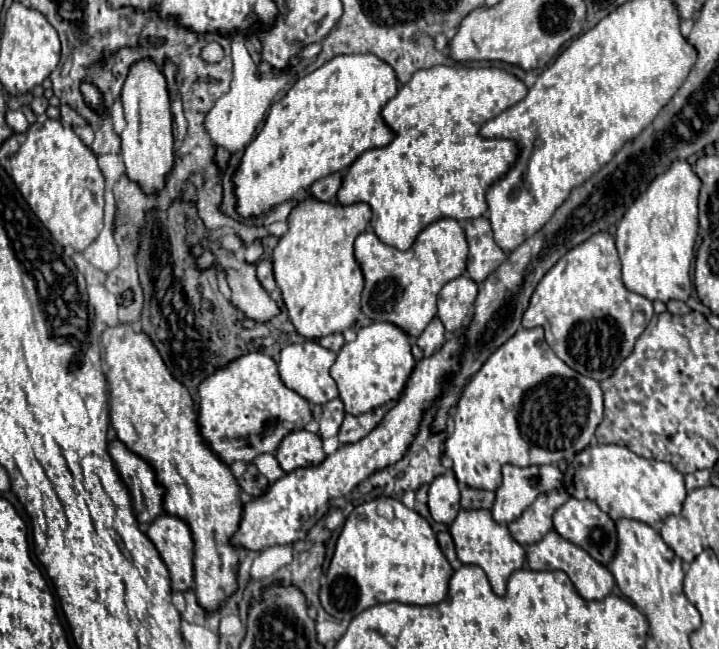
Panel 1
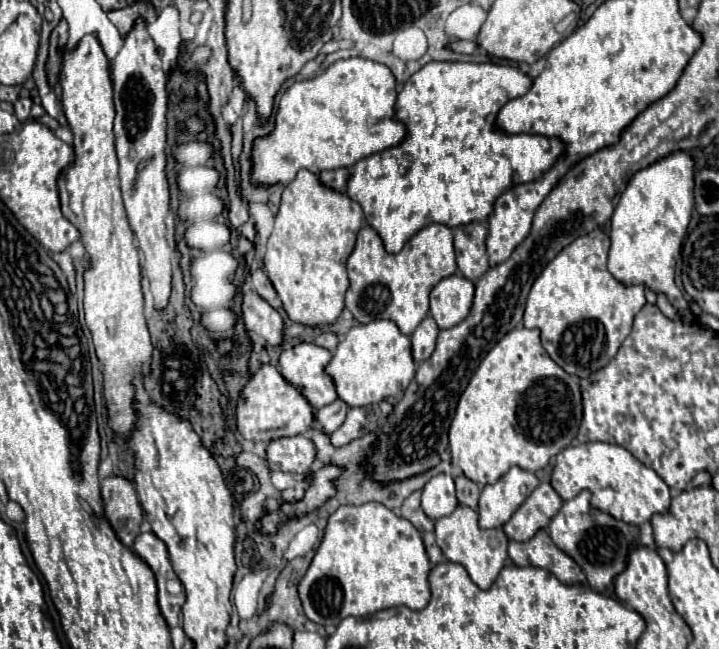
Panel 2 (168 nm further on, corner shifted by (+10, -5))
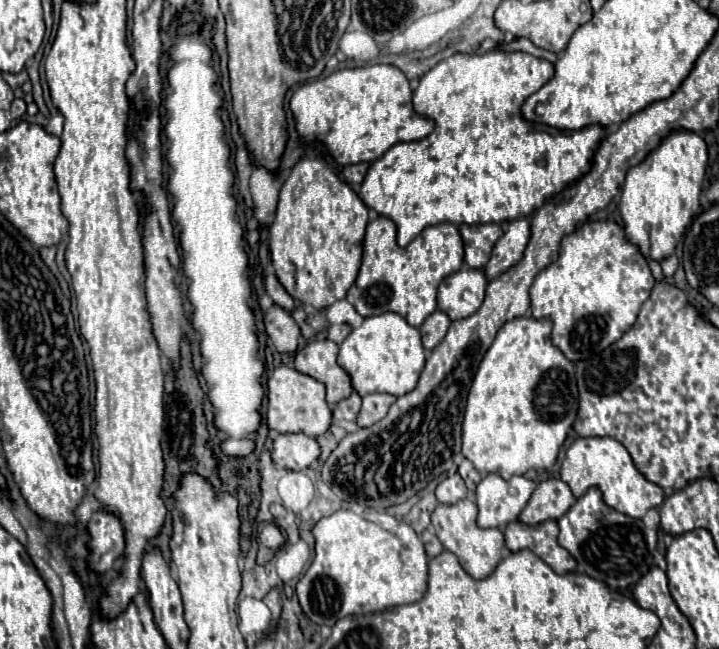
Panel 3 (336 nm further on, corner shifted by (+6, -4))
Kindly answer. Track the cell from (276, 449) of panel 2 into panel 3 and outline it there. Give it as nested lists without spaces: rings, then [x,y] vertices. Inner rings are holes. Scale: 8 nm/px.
[[[304,433],[278,435],[272,447],[272,461],[286,469],[308,469],[320,457],[320,447],[314,437]]]

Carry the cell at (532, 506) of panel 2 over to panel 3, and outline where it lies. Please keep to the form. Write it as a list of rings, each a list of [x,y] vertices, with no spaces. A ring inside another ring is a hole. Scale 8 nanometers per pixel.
[[[546,479],[538,483],[518,519],[528,525],[536,525],[548,519],[560,519],[574,505],[574,501],[576,497],[562,479]]]

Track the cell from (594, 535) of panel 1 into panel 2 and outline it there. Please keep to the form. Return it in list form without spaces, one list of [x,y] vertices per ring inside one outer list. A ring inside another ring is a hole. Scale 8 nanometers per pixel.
[[[588,490],[580,492],[572,500],[566,500],[562,508],[558,510],[558,514],[550,520],[548,534],[562,552],[570,554],[570,558],[578,562],[578,566],[584,570],[588,578],[590,588],[602,592],[624,570],[628,550],[636,542],[636,536],[638,536],[638,528],[626,526],[624,522],[614,520],[610,514],[594,510],[588,500],[590,500]]]

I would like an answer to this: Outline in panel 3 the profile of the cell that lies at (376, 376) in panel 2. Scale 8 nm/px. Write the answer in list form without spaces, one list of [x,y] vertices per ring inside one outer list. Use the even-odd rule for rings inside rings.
[[[382,313],[366,317],[364,323],[344,339],[338,353],[338,363],[350,373],[354,391],[358,395],[366,393],[390,393],[404,395],[416,387],[418,377],[424,369],[424,347],[420,331],[406,323],[398,313]]]

